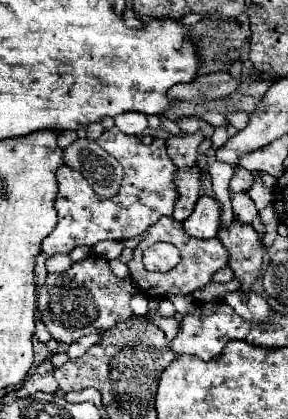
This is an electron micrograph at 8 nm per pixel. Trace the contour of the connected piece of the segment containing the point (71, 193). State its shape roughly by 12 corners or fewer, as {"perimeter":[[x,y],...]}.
{"perimeter":[[116,126],[102,148],[124,168],[112,198],[56,170],[56,234],[42,252],[128,240],[178,198],[164,140]]}

